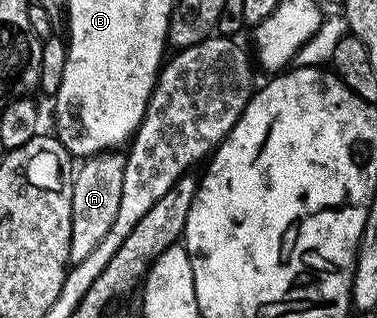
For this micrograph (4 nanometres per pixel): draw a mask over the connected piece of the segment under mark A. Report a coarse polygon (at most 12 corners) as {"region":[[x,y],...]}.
{"region":[[125,153],[75,169],[71,263],[85,260],[120,212]]}

